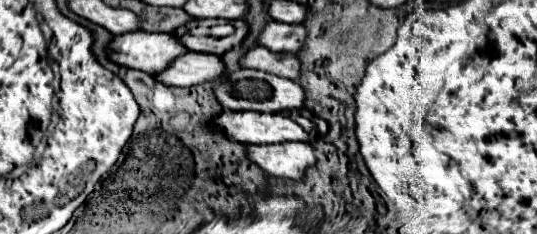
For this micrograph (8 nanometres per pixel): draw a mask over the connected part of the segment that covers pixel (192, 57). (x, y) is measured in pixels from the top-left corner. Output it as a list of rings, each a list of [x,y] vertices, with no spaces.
[[[185,52],[177,56],[165,70],[151,74],[157,82],[165,86],[195,86],[203,82],[211,82],[219,74],[223,74],[223,62],[215,54],[199,54]]]

